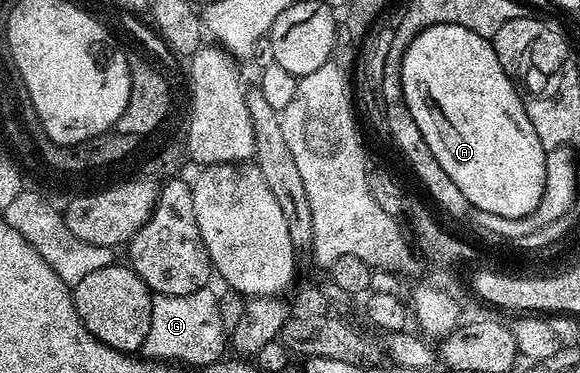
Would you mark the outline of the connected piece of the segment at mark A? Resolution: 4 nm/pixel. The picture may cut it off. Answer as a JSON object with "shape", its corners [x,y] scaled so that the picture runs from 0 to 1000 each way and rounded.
{"shape":[[[741,70],[707,113],[693,155],[691,220],[700,284],[753,424],[755,445],[769,456],[812,555],[821,568],[841,568],[843,582],[864,579],[884,595],[897,595],[902,579],[903,587],[916,582],[947,501],[941,445],[948,418],[907,306],[888,225],[872,198],[866,166],[859,166],[859,145],[847,115],[800,70]]]}

